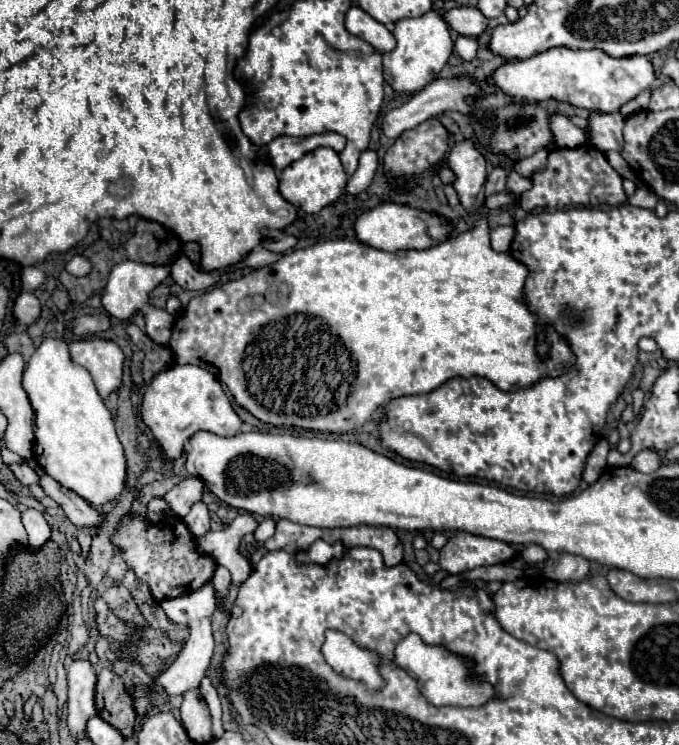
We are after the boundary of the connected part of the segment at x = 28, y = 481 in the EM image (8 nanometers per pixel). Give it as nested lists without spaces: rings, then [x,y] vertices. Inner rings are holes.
[[[14,464],[14,466],[10,466],[10,470],[16,474],[16,478],[22,482],[22,484],[26,484],[26,486],[32,486],[32,484],[40,484],[40,474],[38,472],[34,472],[30,466],[26,466],[26,464]]]

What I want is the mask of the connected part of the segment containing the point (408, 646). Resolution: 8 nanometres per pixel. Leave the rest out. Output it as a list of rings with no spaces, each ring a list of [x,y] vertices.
[[[406,634],[394,650],[394,666],[410,674],[418,690],[424,694],[432,706],[460,706],[460,708],[478,708],[488,700],[496,700],[498,692],[490,682],[484,682],[474,672],[474,660],[470,656],[458,656],[442,644],[426,644],[418,634]]]

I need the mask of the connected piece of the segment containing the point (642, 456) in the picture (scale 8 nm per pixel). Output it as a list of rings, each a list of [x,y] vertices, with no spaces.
[[[642,450],[640,454],[634,456],[634,460],[632,460],[630,466],[634,470],[638,470],[638,472],[650,474],[650,472],[656,472],[662,466],[662,460],[660,460],[660,456],[654,450]]]

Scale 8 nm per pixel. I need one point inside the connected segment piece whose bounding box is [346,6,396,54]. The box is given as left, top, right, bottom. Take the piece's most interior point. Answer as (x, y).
(359, 23)

